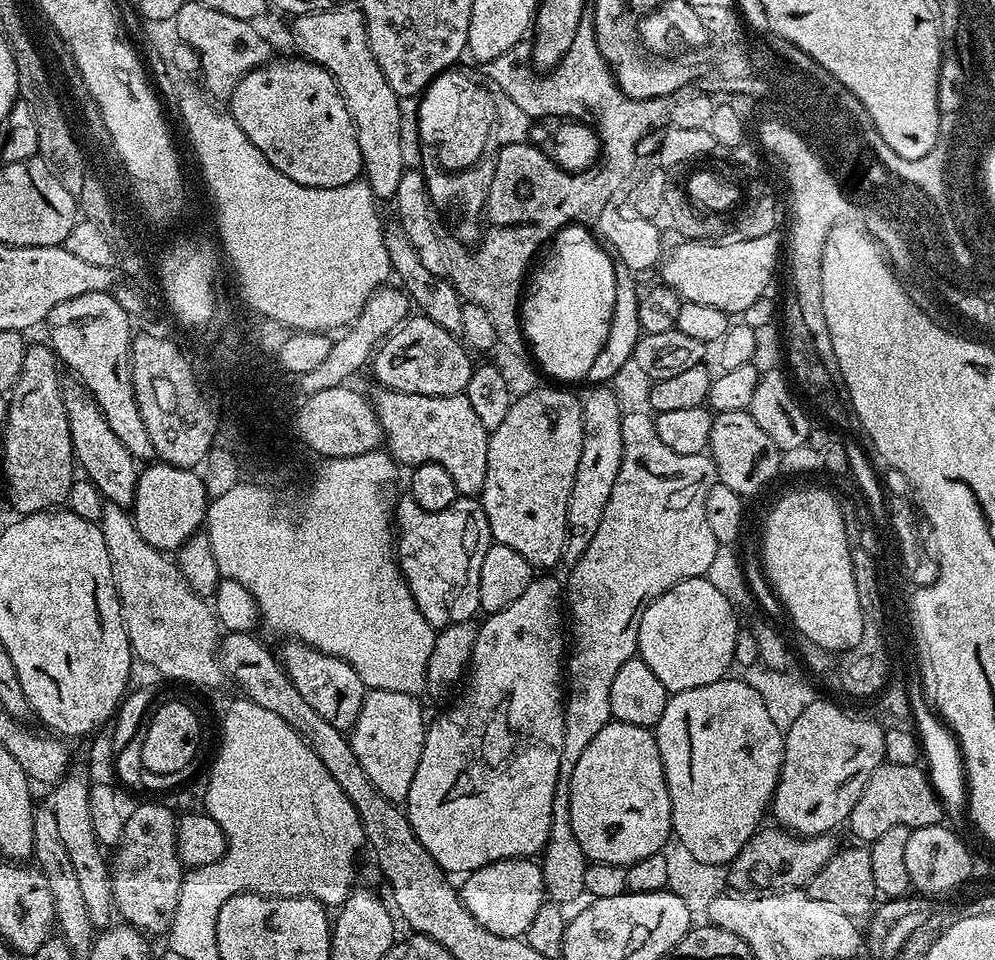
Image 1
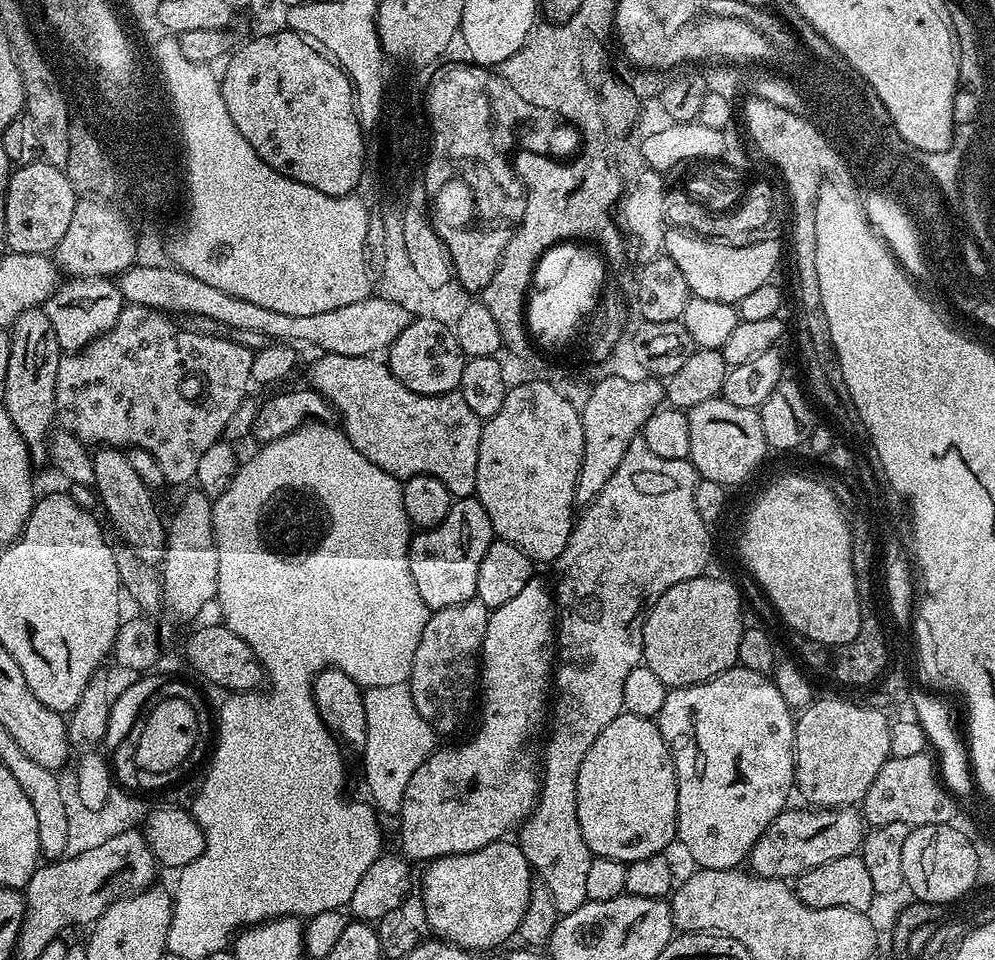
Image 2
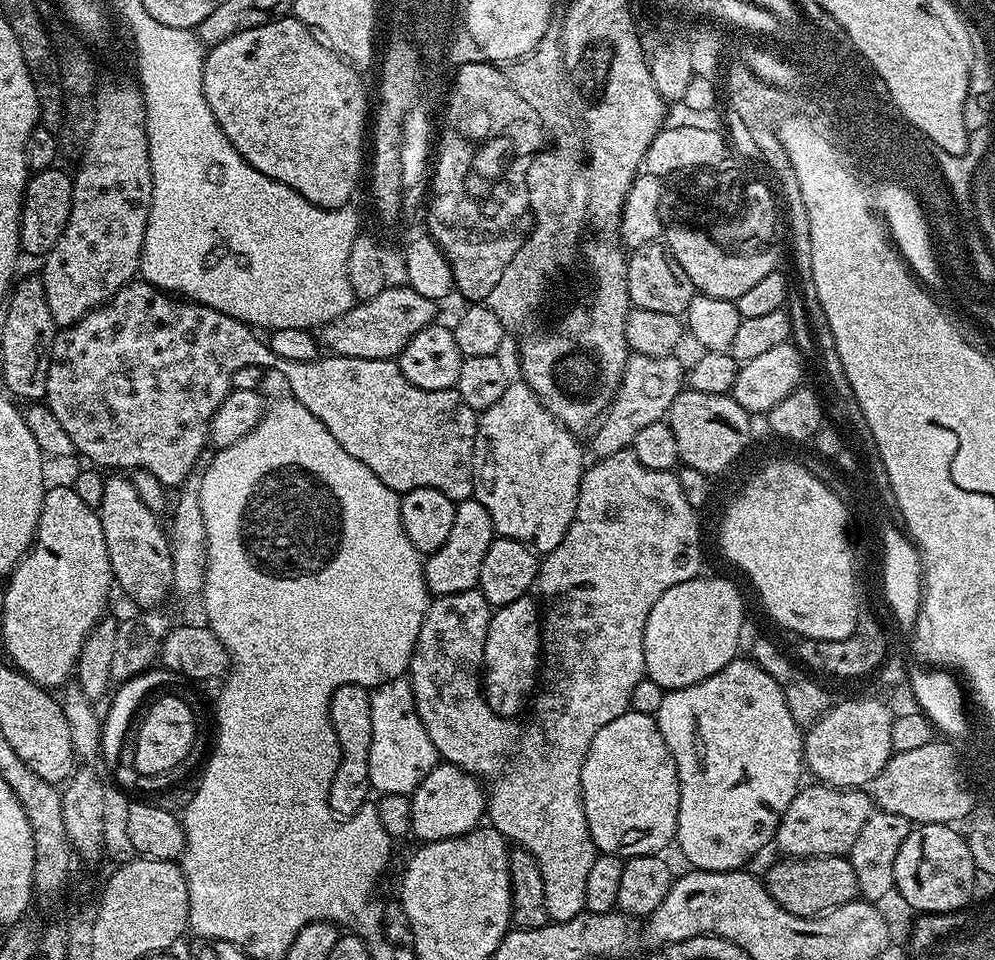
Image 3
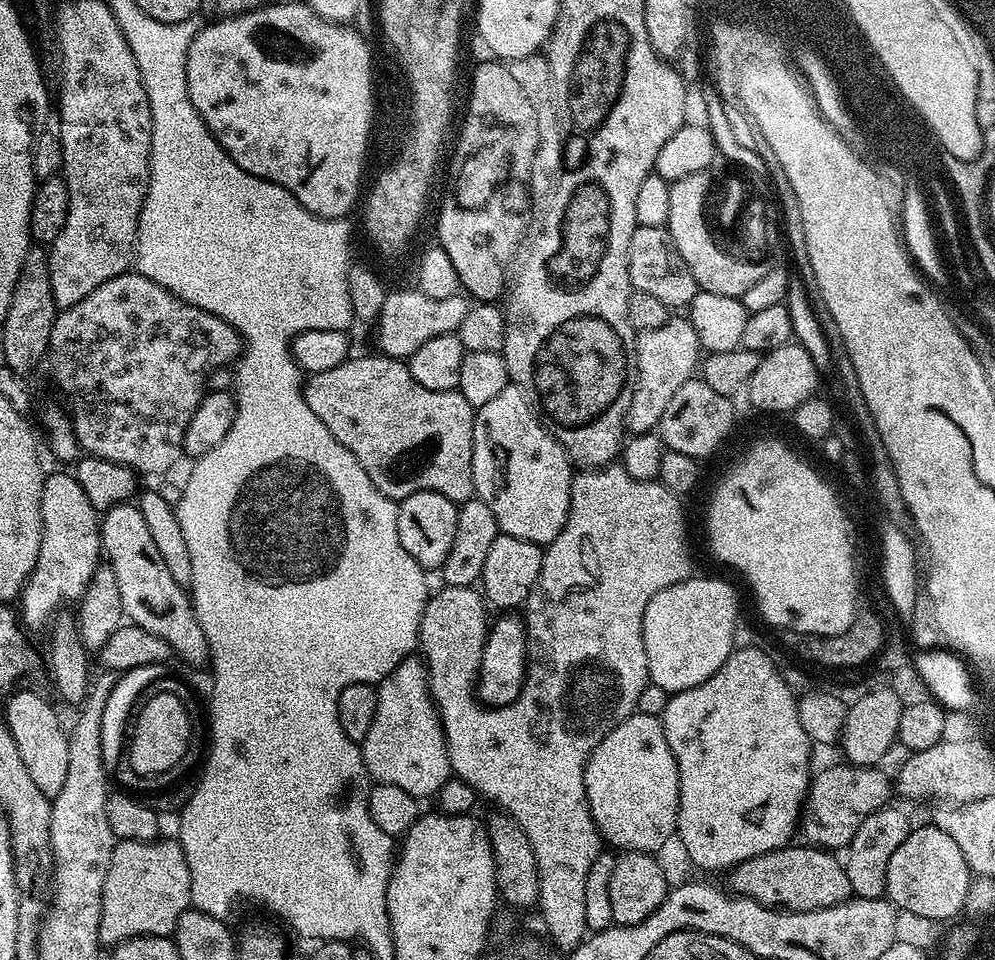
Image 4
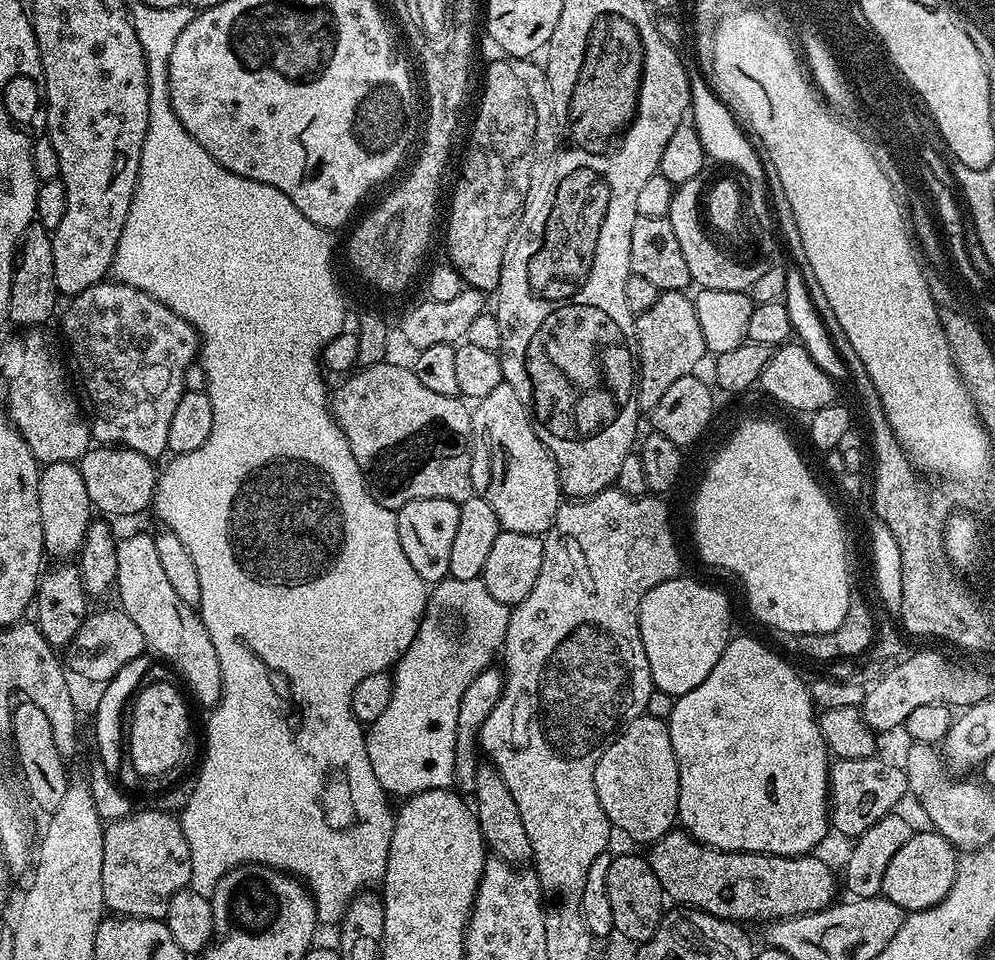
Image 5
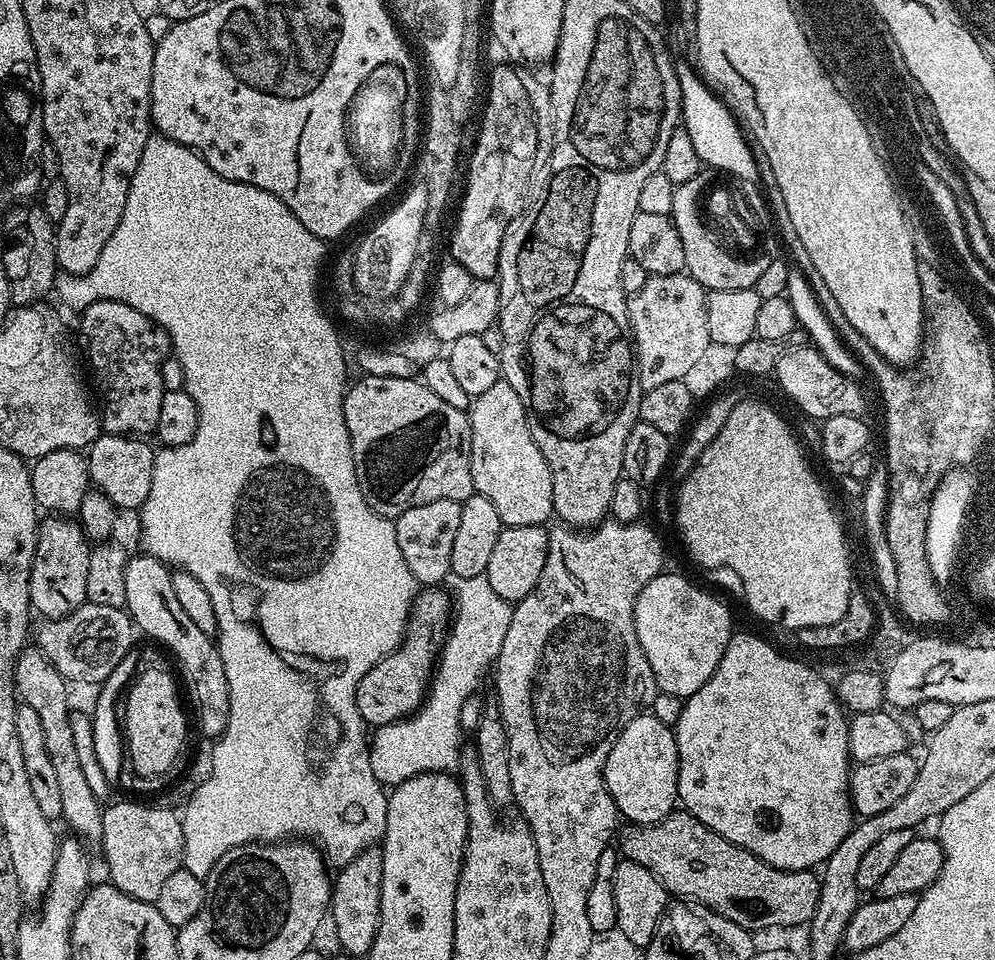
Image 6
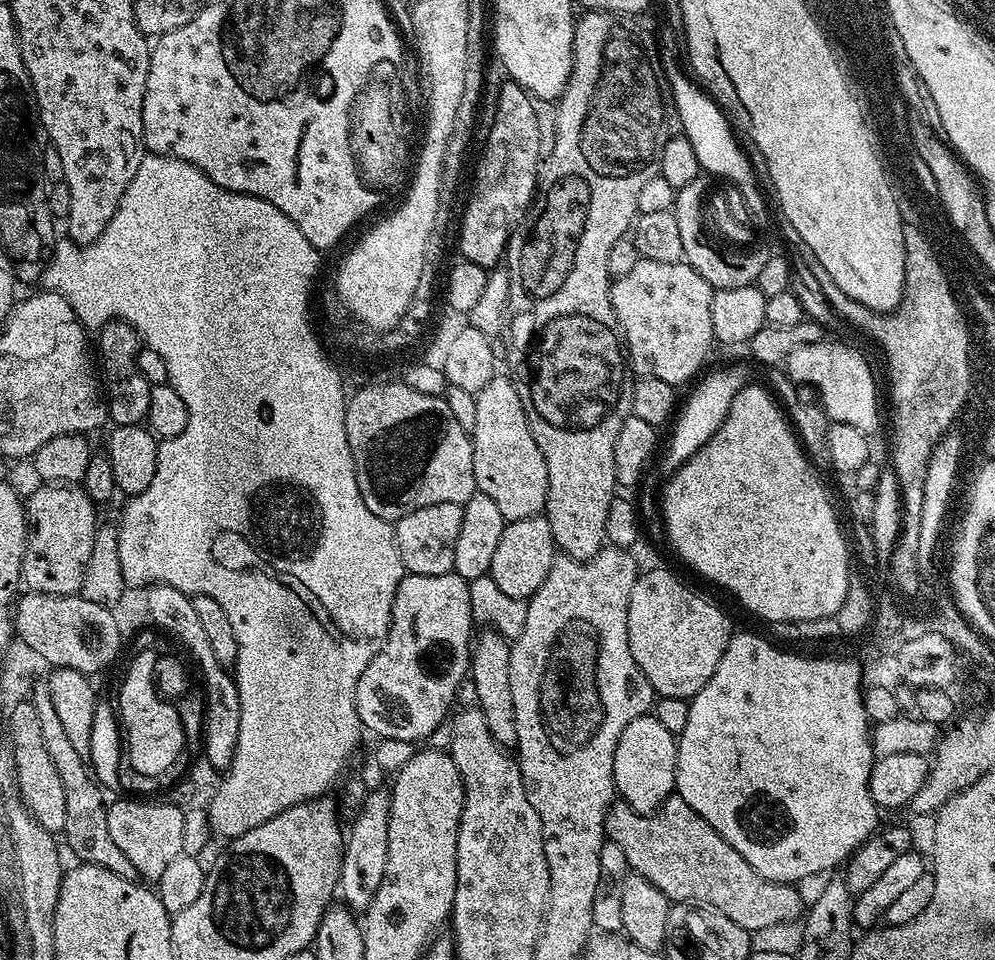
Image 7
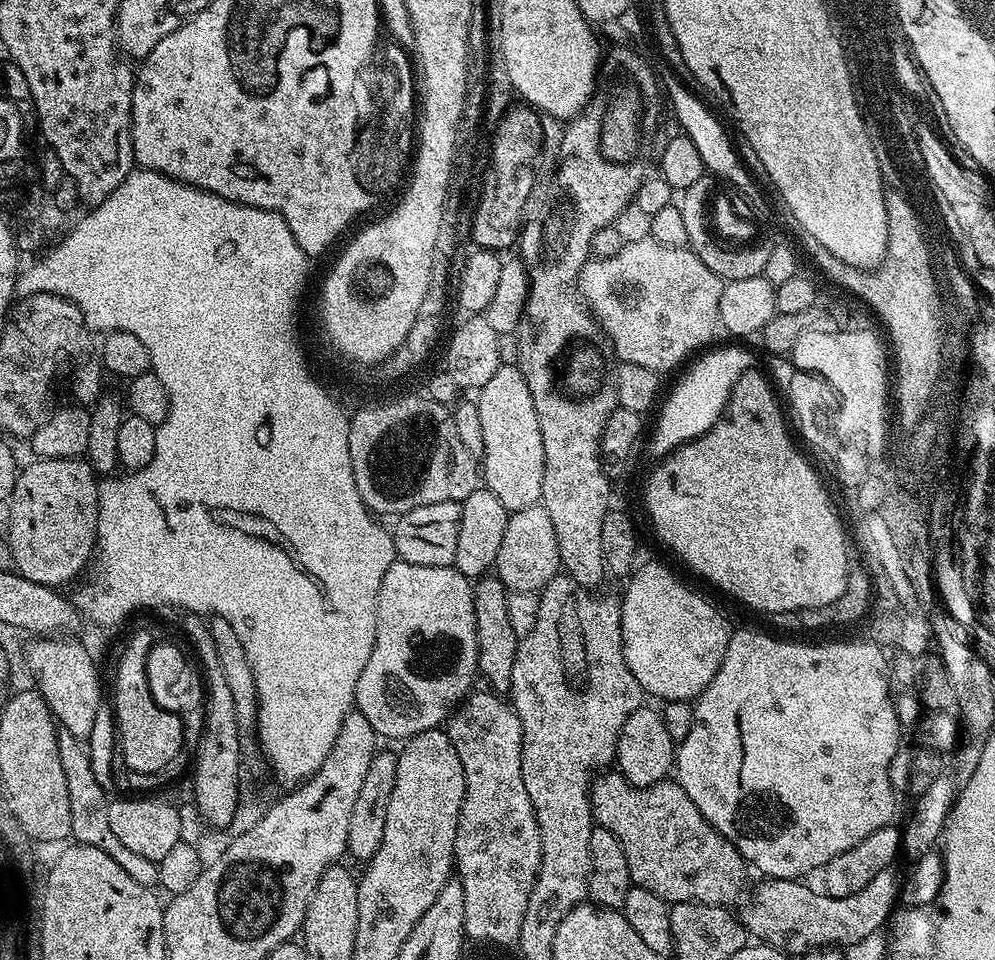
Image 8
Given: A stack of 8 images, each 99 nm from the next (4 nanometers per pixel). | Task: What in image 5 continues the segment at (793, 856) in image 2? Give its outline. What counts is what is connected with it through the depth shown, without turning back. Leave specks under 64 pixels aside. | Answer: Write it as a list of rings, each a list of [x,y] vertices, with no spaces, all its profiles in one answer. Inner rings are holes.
[[[873,754],[866,758],[836,760],[830,768],[830,824],[844,836],[861,836],[874,822],[895,813],[900,799],[909,795],[907,774],[899,763],[887,764]]]

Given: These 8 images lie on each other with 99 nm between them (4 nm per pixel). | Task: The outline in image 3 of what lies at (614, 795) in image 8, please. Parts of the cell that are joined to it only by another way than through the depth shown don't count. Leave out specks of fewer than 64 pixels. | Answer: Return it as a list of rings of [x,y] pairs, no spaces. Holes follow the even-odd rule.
[[[847,855],[780,858],[768,868],[766,887],[774,902],[795,916],[822,916],[860,896],[858,878]]]

